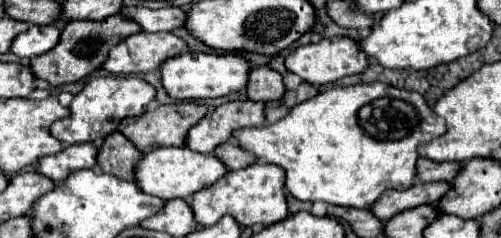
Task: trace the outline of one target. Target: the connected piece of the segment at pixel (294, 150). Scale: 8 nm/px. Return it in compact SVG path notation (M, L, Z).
M358 83L358 85L348 85L348 87L334 87L334 89L328 89L328 91L322 91L318 93L316 97L296 105L290 109L290 113L280 119L278 123L274 125L264 125L264 127L256 127L256 129L238 129L238 133L234 135L240 143L242 149L254 153L258 157L258 161L262 163L274 163L274 165L280 165L286 169L286 189L300 201L326 201L326 203L334 203L334 205L344 205L344 207L370 207L376 203L376 199L388 191L388 189L408 189L412 187L416 181L418 181L418 171L416 171L416 161L420 157L418 153L418 147L422 143L428 143L432 141L434 137L440 137L446 133L446 123L442 121L442 117L438 117L434 113L434 109L426 103L426 99L416 93L416 91L406 91L406 89L398 89L398 87L392 87L388 83Z

